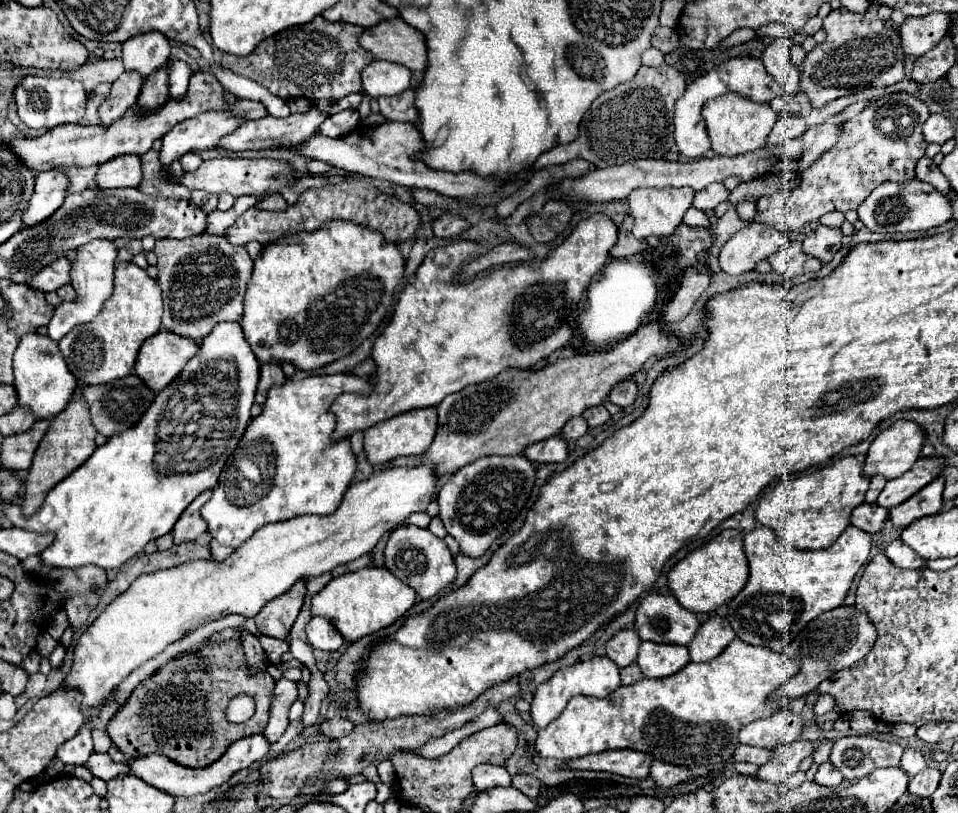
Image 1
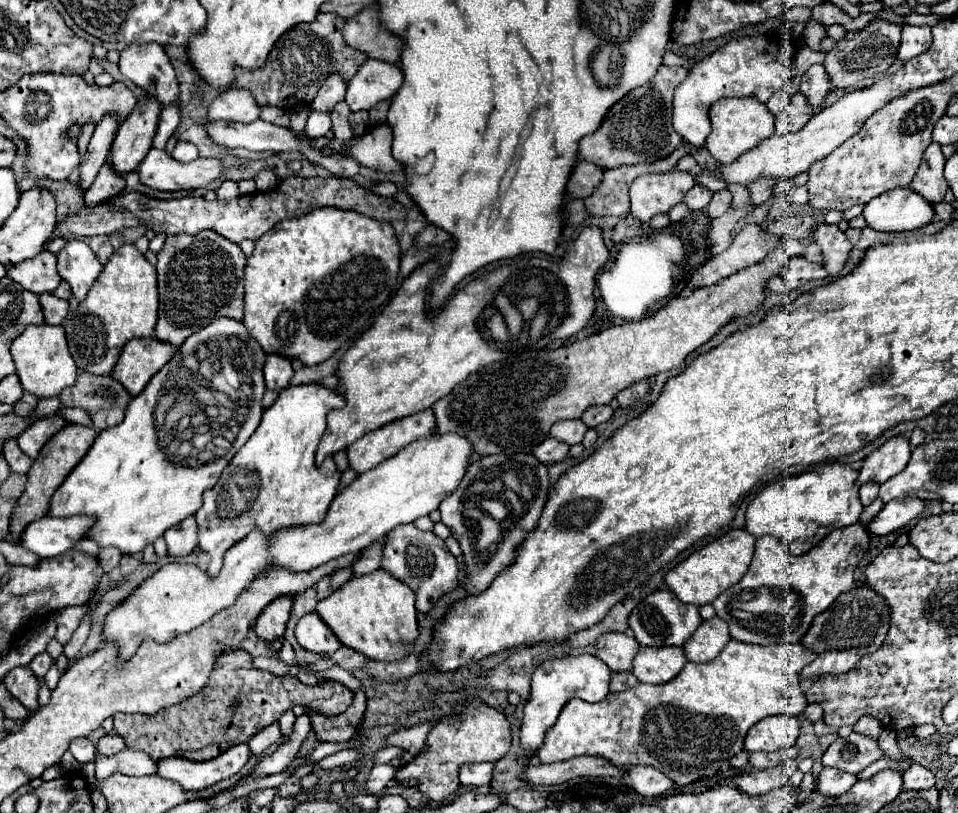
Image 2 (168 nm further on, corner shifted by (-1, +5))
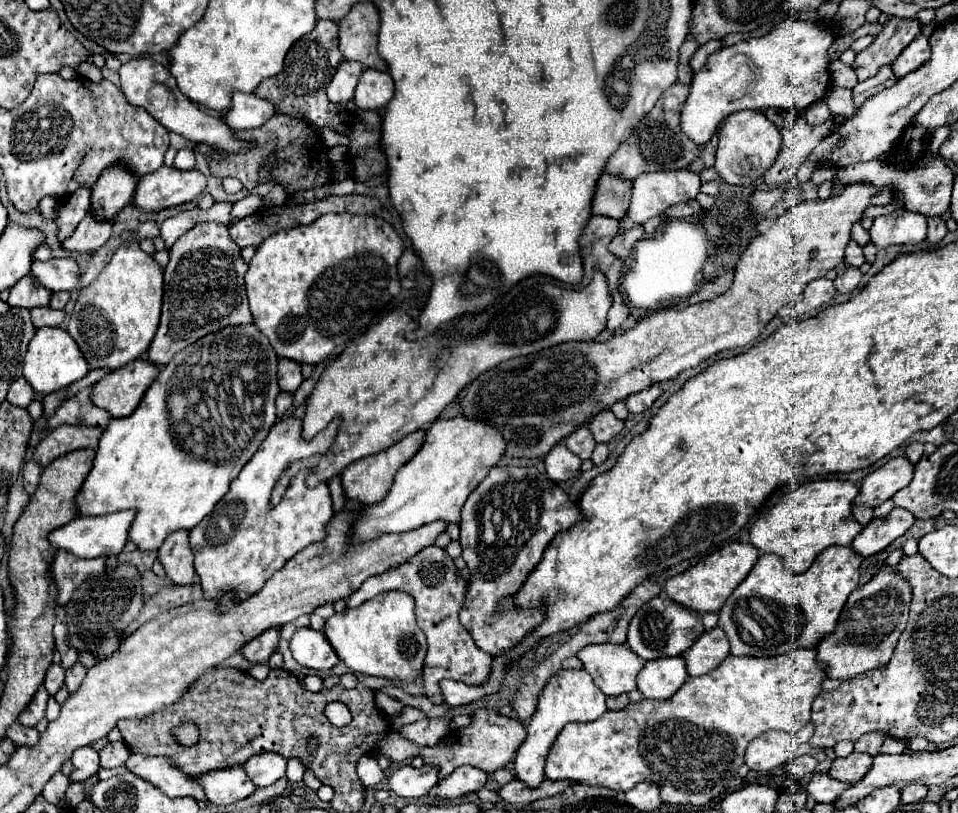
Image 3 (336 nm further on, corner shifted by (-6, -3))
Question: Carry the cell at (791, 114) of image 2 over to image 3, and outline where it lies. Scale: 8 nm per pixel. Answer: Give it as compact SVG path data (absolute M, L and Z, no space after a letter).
M819 101L819 103L811 105L805 111L805 117L807 117L809 125L821 125L821 123L825 123L831 117L831 111L829 111L829 107L827 107L825 101Z

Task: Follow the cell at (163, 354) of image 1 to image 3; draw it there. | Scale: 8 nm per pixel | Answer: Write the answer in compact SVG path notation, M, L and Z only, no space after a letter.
M135 359L95 383L91 389L91 403L113 417L127 417L137 409L143 393L157 375L159 369L153 363Z

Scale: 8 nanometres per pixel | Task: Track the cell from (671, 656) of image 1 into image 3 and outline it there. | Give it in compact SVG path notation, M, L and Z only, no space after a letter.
M663 657L647 661L637 675L637 689L645 699L663 701L675 695L675 691L685 683L687 669L683 657Z

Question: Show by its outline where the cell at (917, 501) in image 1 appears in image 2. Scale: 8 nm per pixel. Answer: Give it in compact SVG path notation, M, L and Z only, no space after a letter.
M896 499L896 501L888 501L884 505L884 509L876 515L876 519L868 523L868 531L872 535L894 533L896 529L904 527L908 521L920 517L924 507L926 507L926 501L922 501L922 499L900 499L900 501Z

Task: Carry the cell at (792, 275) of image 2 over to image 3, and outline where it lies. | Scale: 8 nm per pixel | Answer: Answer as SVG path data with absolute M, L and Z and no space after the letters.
M821 277L821 279L815 279L807 285L805 289L805 297L803 301L799 301L795 305L795 311L797 315L805 315L805 313L811 313L811 311L817 311L819 307L825 307L835 295L835 287L833 287L833 281Z

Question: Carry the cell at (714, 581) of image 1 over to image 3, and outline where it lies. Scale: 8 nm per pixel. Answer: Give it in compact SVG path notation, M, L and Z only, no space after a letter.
M727 543L725 547L721 547L719 551L707 555L705 559L701 559L697 565L689 567L687 571L669 577L665 581L665 593L669 599L673 599L675 603L693 609L697 613L717 613L723 603L727 601L727 597L733 593L733 589L747 577L747 573L753 569L753 565L759 559L759 551L755 547L751 547L749 543Z

